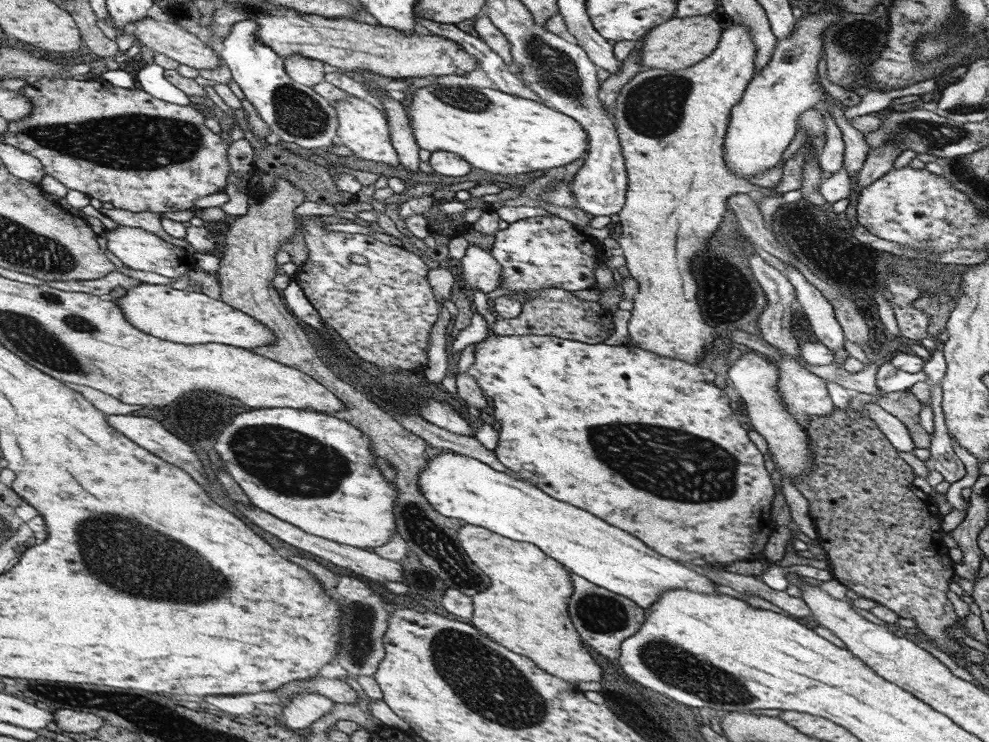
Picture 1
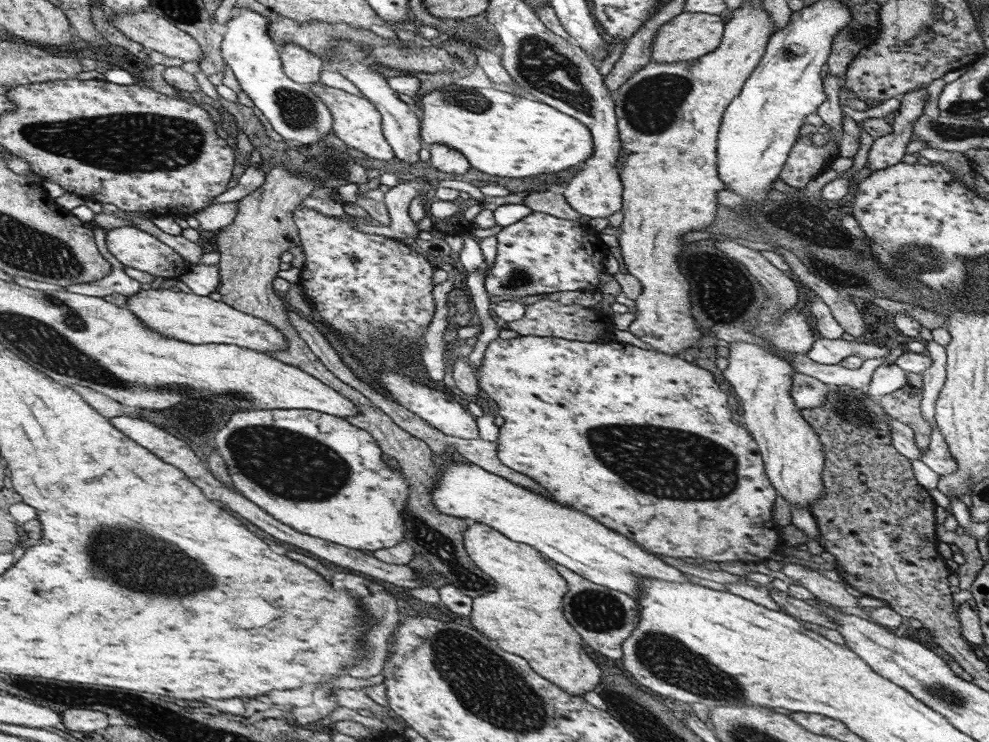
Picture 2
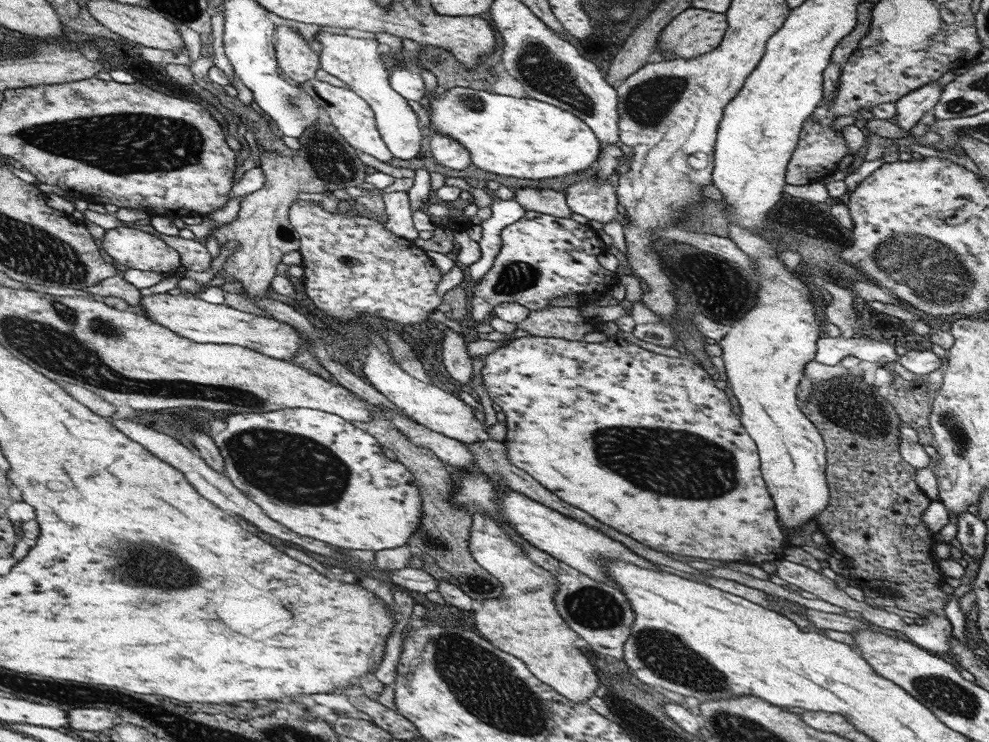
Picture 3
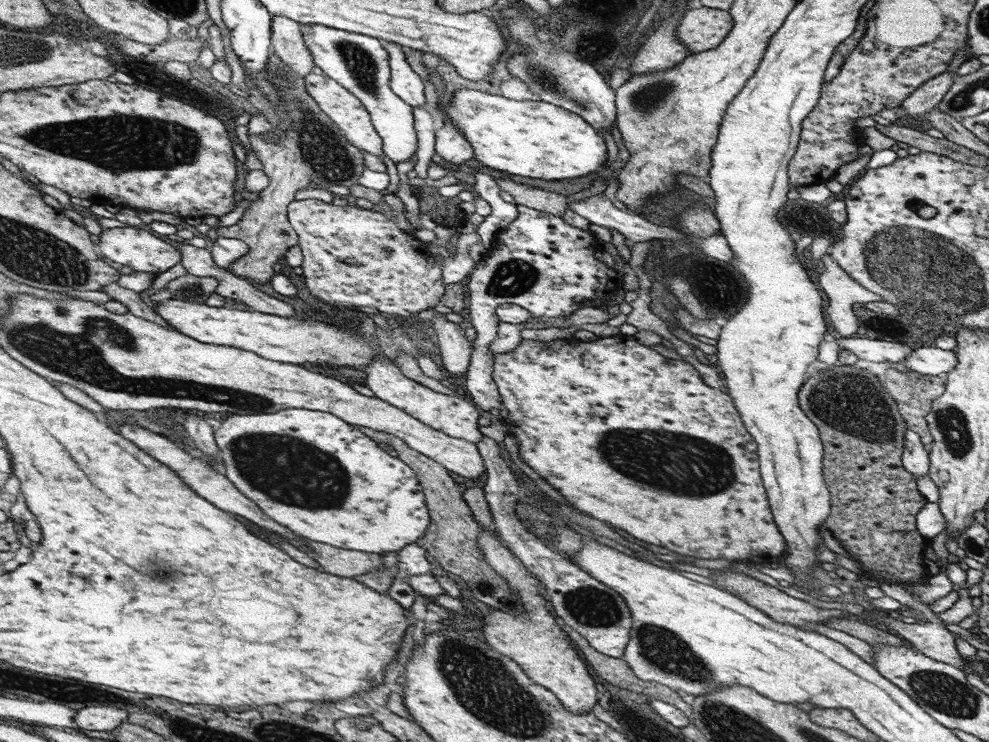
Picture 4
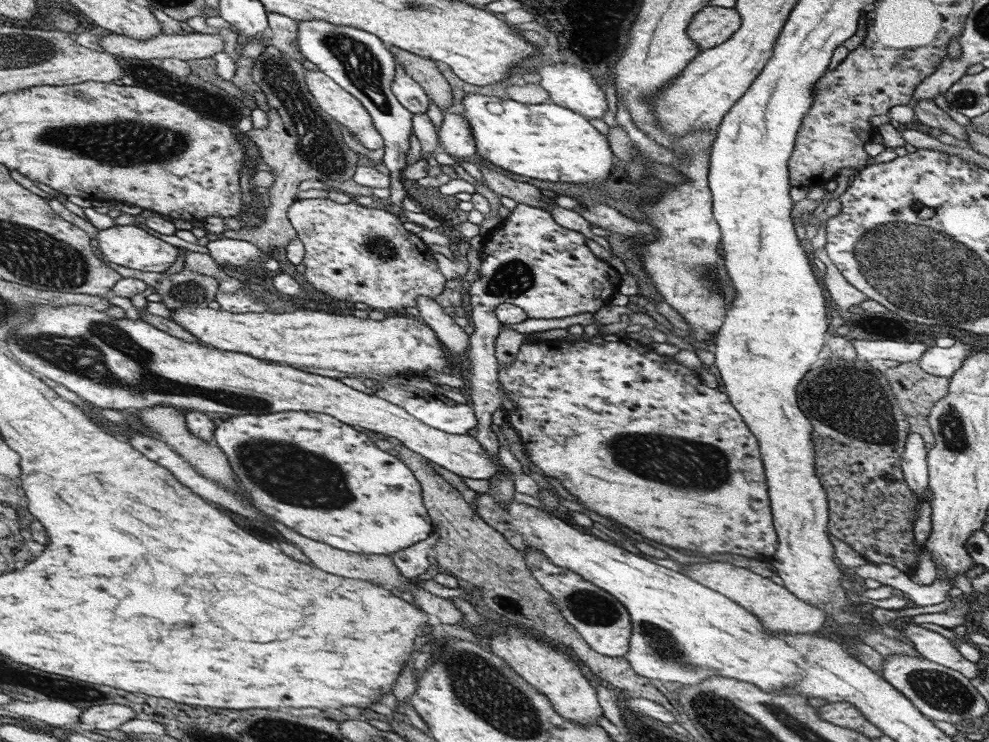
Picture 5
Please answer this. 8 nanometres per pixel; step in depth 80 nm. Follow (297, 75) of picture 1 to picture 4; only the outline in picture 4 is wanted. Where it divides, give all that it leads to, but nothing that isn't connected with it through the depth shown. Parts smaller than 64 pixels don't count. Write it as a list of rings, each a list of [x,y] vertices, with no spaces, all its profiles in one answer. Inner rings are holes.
[[[274,14],[271,43],[274,53],[290,65],[298,76],[306,77],[308,73],[312,73],[315,64],[312,53],[305,45],[300,26],[298,22]]]

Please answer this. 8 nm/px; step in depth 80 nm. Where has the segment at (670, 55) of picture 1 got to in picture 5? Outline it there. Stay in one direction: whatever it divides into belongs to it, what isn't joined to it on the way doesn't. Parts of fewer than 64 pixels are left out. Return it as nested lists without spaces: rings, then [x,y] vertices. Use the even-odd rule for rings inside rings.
[[[706,6],[694,15],[686,34],[702,50],[727,42],[740,29],[740,13],[733,8]]]

